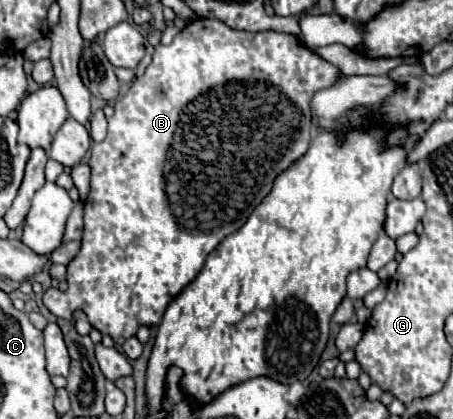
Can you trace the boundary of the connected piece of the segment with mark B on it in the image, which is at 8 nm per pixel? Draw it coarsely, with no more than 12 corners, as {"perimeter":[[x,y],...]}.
{"perimeter":[[197,19],[91,147],[69,289],[115,345],[313,139],[339,69]]}

